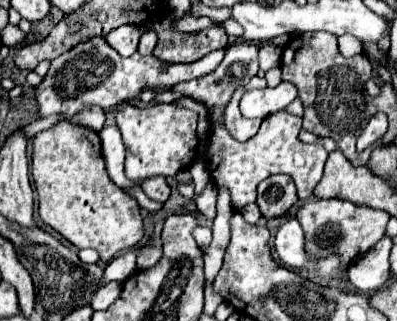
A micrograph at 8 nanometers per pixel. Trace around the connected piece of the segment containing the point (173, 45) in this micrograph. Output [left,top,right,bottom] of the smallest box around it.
[146,18,228,64]

